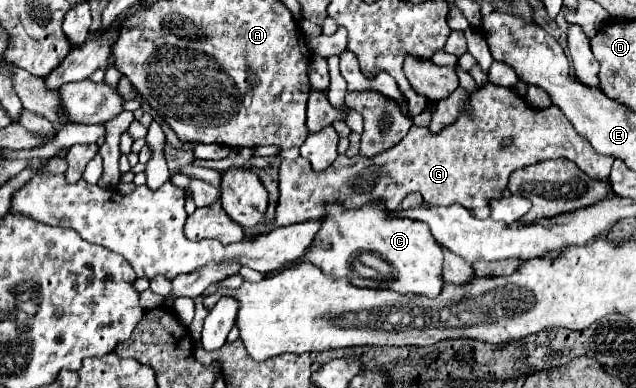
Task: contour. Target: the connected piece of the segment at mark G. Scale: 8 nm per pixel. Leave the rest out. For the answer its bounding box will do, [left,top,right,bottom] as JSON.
[263,84,613,234]

